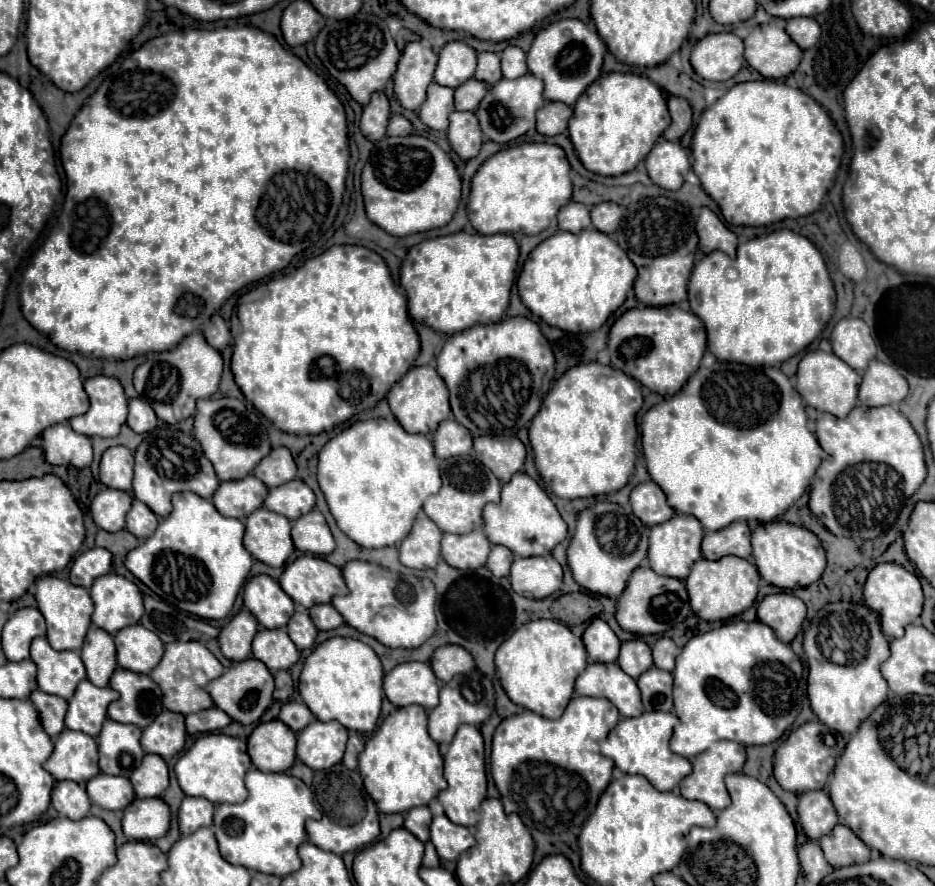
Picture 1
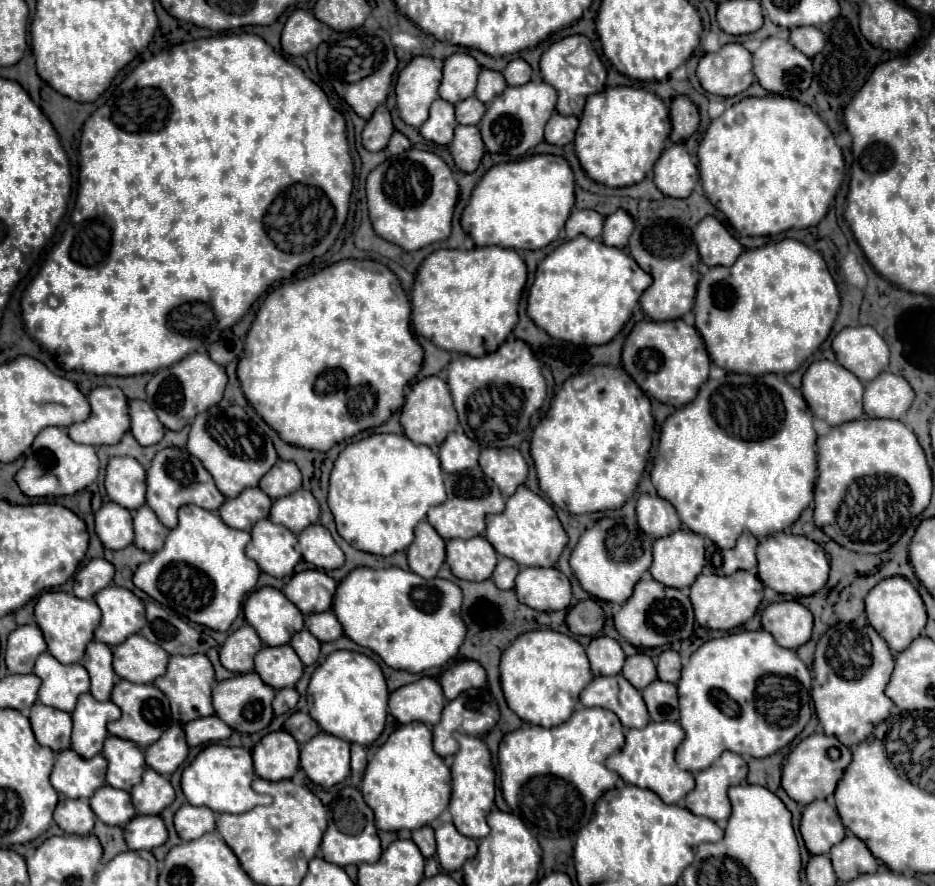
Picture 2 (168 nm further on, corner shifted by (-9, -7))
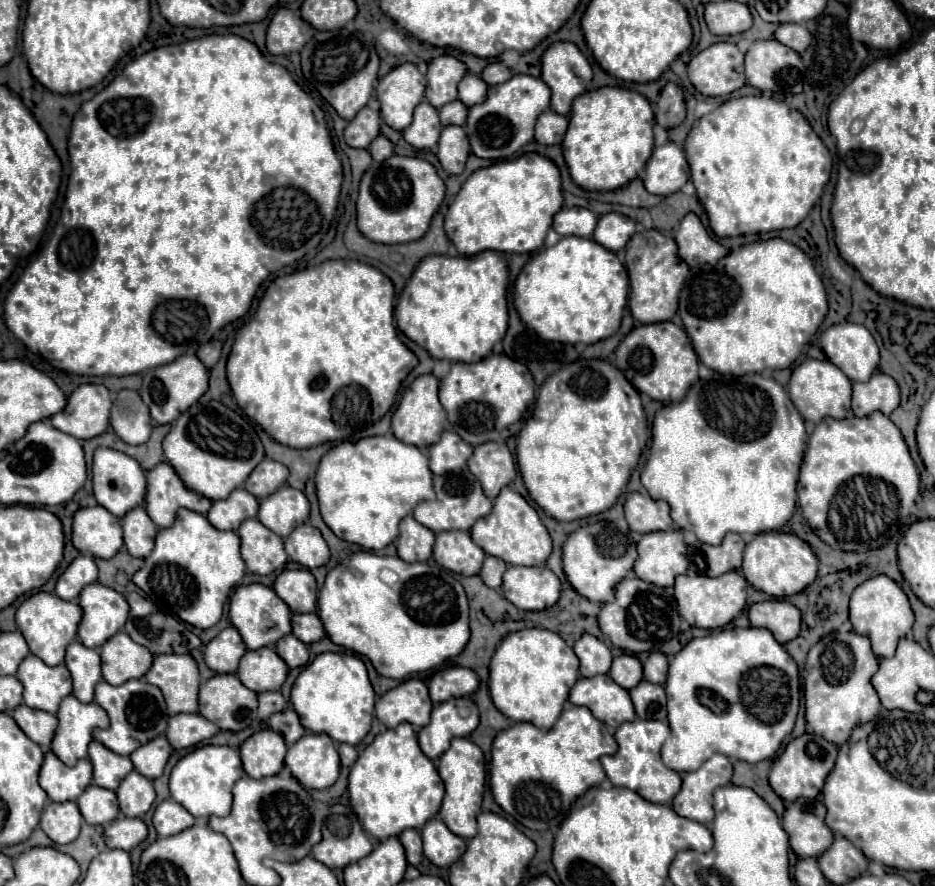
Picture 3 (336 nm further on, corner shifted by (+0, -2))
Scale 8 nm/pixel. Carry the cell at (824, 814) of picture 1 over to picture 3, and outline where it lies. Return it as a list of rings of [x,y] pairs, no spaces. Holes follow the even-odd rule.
[[[797,799],[789,803],[783,815],[783,829],[799,857],[819,857],[833,843],[833,833],[825,825],[825,805],[819,801]]]

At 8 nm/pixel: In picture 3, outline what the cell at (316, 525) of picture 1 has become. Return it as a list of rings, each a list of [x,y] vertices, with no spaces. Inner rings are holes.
[[[309,523],[299,525],[287,539],[285,539],[287,555],[301,563],[307,569],[321,567],[329,561],[331,551],[321,535],[321,531]]]

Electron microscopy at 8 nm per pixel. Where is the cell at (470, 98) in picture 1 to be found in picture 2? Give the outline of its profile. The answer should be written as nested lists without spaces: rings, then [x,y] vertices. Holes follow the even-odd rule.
[[[476,98],[462,100],[460,104],[456,104],[456,122],[476,126],[480,122],[480,116],[484,116],[484,108],[486,106],[480,104],[480,100]]]

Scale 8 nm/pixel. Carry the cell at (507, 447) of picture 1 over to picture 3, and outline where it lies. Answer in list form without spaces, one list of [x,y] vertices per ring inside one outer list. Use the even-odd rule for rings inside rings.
[[[503,441],[483,443],[475,447],[469,459],[469,471],[481,481],[489,499],[495,499],[499,491],[515,479],[515,459]]]

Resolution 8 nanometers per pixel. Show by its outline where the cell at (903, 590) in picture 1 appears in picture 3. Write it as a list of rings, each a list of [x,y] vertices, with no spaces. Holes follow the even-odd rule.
[[[887,575],[871,577],[871,579],[867,579],[867,583],[861,583],[853,591],[851,603],[849,603],[849,615],[851,615],[853,629],[861,635],[869,635],[873,651],[879,657],[895,655],[895,647],[897,647],[899,639],[911,631],[913,621],[915,621],[915,615],[913,615],[913,609],[911,609],[907,595]]]

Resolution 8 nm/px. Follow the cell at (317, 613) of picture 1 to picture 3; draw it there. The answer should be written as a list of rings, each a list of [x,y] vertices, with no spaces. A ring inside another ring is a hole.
[[[295,613],[291,621],[293,621],[293,633],[307,645],[325,637],[325,627],[317,613]]]

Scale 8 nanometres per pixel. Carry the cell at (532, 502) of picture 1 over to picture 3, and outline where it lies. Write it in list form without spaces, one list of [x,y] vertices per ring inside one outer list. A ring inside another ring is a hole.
[[[513,487],[501,489],[501,493],[495,497],[491,515],[477,519],[477,523],[471,527],[471,537],[487,555],[499,557],[509,565],[545,565],[547,557],[551,555],[551,537],[539,513]]]

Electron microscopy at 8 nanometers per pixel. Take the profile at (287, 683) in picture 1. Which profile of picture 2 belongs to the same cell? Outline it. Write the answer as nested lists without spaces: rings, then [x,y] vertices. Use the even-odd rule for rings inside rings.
[[[282,688],[276,692],[276,698],[272,702],[272,708],[274,708],[274,714],[280,716],[280,714],[286,714],[286,712],[292,712],[296,708],[296,702],[298,702],[298,692],[294,688]]]

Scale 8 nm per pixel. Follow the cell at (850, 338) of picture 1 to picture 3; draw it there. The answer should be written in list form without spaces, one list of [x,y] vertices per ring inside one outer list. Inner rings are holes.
[[[859,323],[831,325],[821,333],[821,347],[851,381],[867,381],[879,365],[879,347]]]

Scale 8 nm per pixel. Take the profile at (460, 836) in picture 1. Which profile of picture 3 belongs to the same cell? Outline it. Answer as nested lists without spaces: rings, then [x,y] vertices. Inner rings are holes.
[[[439,817],[429,819],[419,833],[423,837],[425,857],[437,867],[449,867],[467,849],[465,841],[459,835],[451,833]]]

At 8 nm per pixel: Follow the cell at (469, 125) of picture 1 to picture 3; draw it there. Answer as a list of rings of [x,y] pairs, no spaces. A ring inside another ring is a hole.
[[[451,125],[441,131],[437,157],[439,157],[445,173],[449,173],[449,175],[461,173],[465,169],[465,161],[467,161],[469,153],[471,153],[469,139],[467,139],[467,131],[463,127]]]

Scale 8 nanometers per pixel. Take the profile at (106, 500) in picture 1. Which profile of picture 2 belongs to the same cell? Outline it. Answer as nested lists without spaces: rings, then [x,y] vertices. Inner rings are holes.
[[[108,502],[94,514],[94,530],[104,548],[122,550],[132,544],[134,538],[132,514],[116,502]]]

